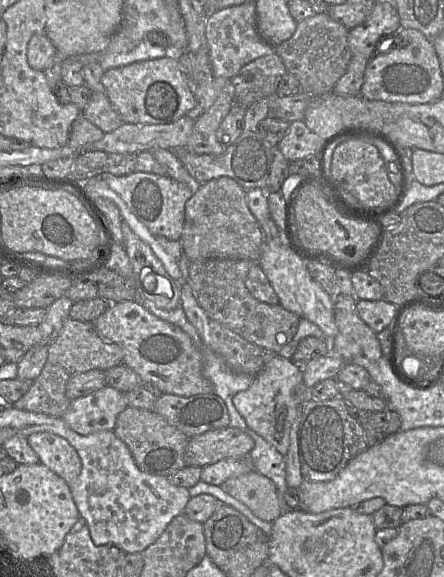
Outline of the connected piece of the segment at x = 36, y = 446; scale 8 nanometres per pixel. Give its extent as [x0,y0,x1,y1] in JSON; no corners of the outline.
[27,432,82,486]

